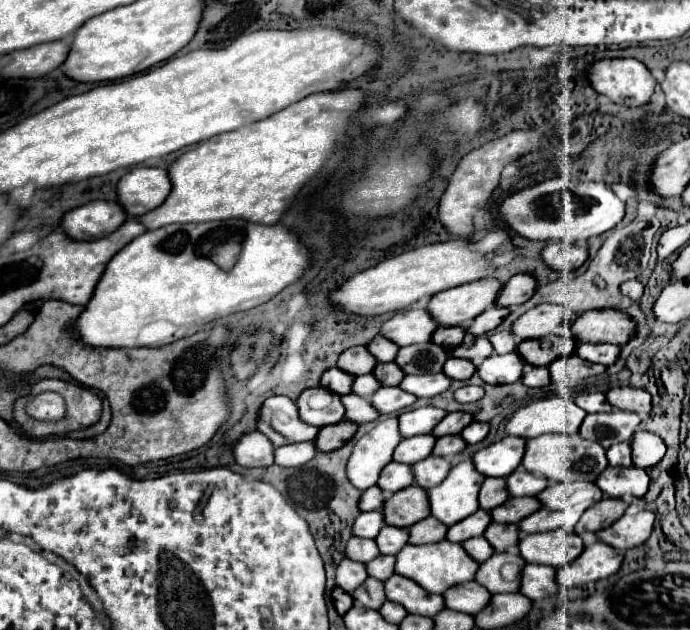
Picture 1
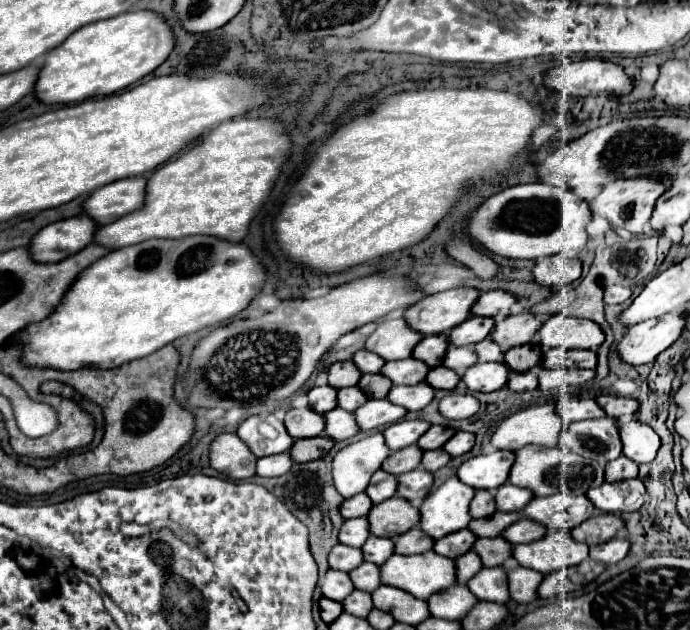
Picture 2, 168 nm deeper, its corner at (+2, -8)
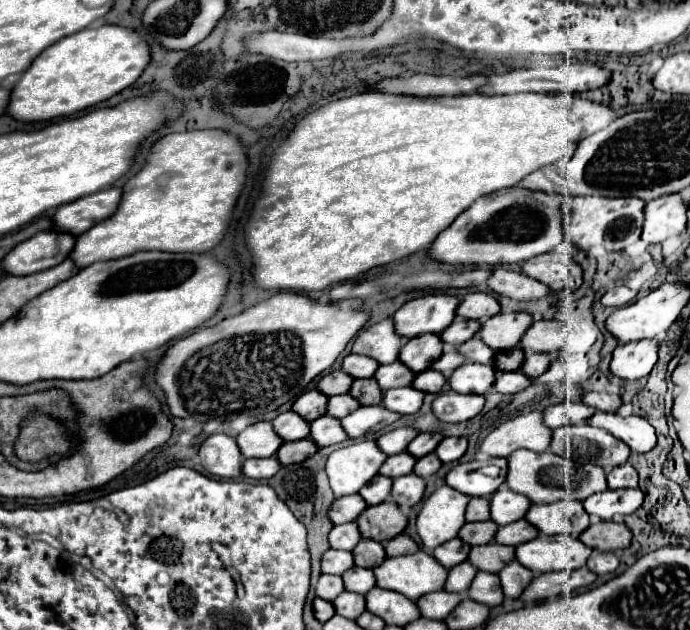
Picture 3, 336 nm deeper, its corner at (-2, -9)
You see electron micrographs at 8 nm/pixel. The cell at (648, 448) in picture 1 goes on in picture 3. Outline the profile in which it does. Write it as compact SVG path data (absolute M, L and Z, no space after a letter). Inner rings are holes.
M597 411L591 419L591 425L597 425L605 431L609 431L611 435L615 435L617 439L625 441L633 453L649 453L655 445L657 445L657 435L655 435L655 427L637 415L629 415L629 417L621 417L617 413L603 413Z

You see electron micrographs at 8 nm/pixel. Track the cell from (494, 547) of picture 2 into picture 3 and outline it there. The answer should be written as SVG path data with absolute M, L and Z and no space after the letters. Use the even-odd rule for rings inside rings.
M495 541L487 545L471 547L471 553L469 553L469 561L479 571L489 571L489 573L499 573L513 559L515 559L515 547L499 545Z

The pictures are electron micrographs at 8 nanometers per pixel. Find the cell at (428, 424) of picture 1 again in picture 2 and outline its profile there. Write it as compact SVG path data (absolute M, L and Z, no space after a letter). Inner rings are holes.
M401 420L401 422L395 422L391 426L387 426L383 430L383 436L385 436L385 444L391 448L391 450L401 450L405 446L411 446L419 440L421 434L425 434L429 430L431 424L427 424L425 420Z

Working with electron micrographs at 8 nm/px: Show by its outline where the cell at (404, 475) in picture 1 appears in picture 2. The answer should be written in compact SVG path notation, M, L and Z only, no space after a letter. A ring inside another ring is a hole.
M377 470L371 476L371 484L365 490L365 494L369 494L373 504L379 504L387 498L393 498L395 492L397 492L397 478L393 474L383 472L383 470Z

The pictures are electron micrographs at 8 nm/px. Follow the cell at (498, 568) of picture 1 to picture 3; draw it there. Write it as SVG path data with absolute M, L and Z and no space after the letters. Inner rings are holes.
M479 571L475 575L467 595L469 595L469 599L483 603L483 605L489 605L489 607L497 607L505 599L505 595L501 591L499 577L493 575L493 573L485 573L485 571Z

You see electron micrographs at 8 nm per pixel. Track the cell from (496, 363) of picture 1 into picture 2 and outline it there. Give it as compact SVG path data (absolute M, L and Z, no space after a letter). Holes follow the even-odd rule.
M477 362L465 370L461 380L469 388L469 392L493 392L507 384L507 374L509 370L501 362Z

